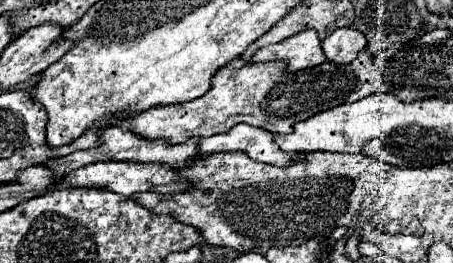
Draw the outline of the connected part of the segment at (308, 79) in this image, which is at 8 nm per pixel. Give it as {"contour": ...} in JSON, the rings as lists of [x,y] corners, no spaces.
{"contour":[[[363,50],[351,64],[331,64],[329,60],[325,60],[323,64],[315,66],[315,68],[305,68],[305,70],[297,70],[297,72],[289,72],[287,64],[281,62],[251,62],[245,64],[241,68],[229,68],[223,66],[217,76],[213,76],[213,86],[211,90],[197,98],[191,100],[189,104],[169,104],[169,106],[161,106],[161,108],[149,108],[149,112],[141,112],[137,116],[131,118],[131,130],[143,138],[149,140],[169,140],[171,144],[179,144],[183,140],[189,140],[193,136],[213,136],[213,134],[223,134],[229,132],[229,128],[233,128],[233,122],[245,122],[249,126],[259,126],[259,128],[267,128],[273,134],[287,134],[293,130],[293,124],[307,120],[309,116],[341,106],[345,102],[357,102],[369,94],[377,94],[377,92],[387,92],[389,88],[393,88],[393,84],[389,84],[389,78],[383,76],[383,70],[389,66],[389,60],[379,62],[377,52],[369,54],[367,50]]]}

